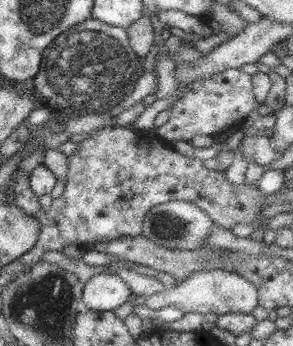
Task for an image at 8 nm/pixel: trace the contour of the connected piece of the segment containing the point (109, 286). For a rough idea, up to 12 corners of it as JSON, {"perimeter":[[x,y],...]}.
{"perimeter":[[119,275],[85,281],[82,309],[113,312],[131,291]]}

